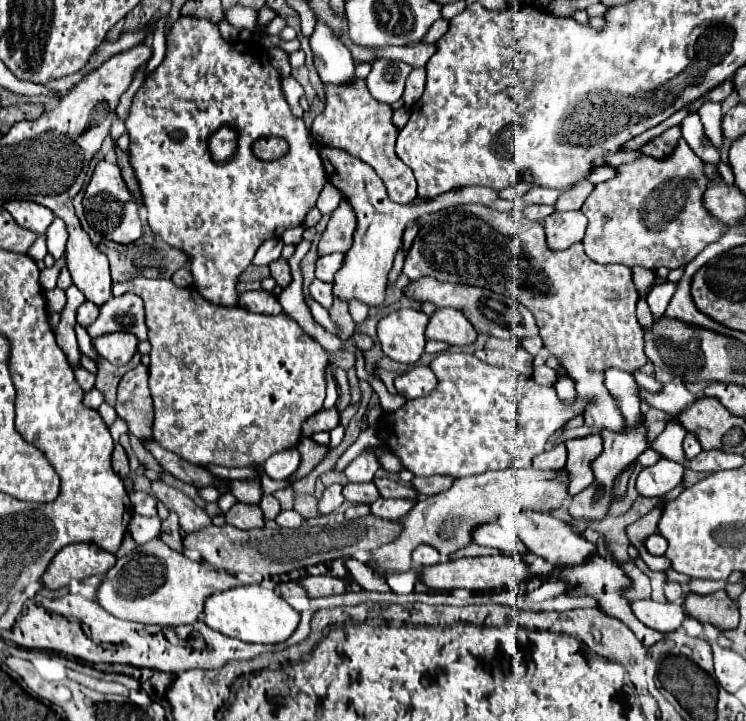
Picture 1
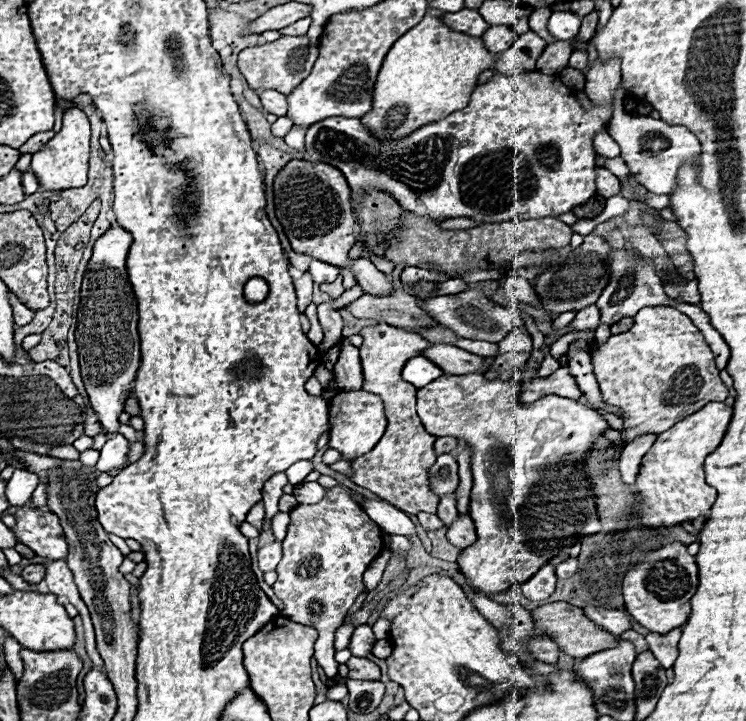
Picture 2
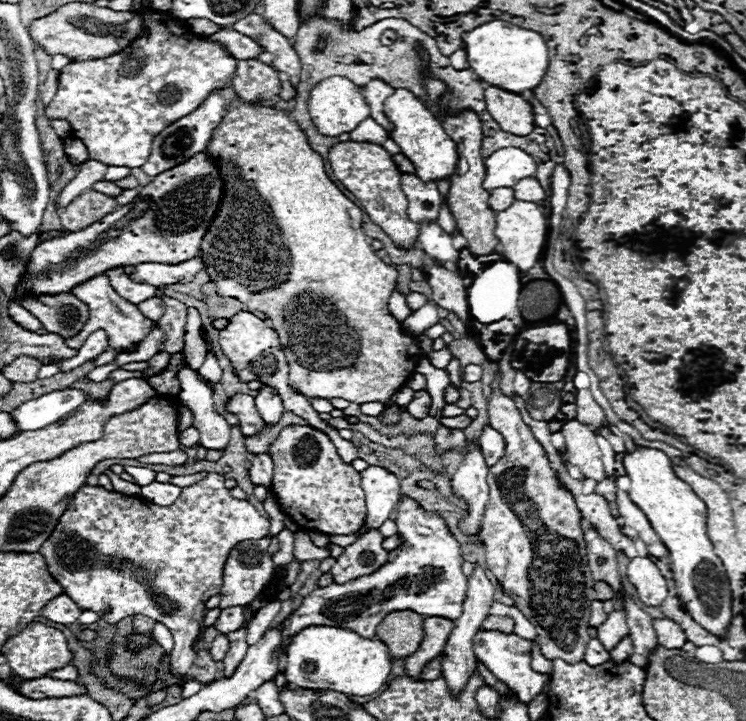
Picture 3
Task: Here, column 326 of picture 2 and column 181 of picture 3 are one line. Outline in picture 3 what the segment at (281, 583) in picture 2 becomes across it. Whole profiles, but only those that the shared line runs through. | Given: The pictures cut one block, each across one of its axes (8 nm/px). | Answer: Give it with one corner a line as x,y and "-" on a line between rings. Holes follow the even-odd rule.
210,472
204,480
182,488
180,498
170,506
156,506
140,500
140,496
108,492
102,486
84,486
70,500
68,510
62,514
50,538
42,544
40,552
46,558
50,574
78,608
94,610
110,624
134,614
144,614
162,622
174,636
170,674
184,676
196,660
202,618
206,614
204,602
210,596
220,594
222,570
230,550
242,540
256,540
268,534
270,520
260,516
248,500
232,498
230,490
224,486
224,476

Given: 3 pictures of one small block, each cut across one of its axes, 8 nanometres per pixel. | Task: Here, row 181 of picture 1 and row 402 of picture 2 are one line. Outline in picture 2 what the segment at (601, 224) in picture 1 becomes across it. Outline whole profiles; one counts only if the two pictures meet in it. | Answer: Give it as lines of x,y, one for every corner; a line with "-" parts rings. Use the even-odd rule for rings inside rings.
672,306
642,308
628,332
610,336
604,344
592,344
590,358
602,398
626,414
624,444
634,436
662,434
706,402
724,402
728,396
704,336
686,314

